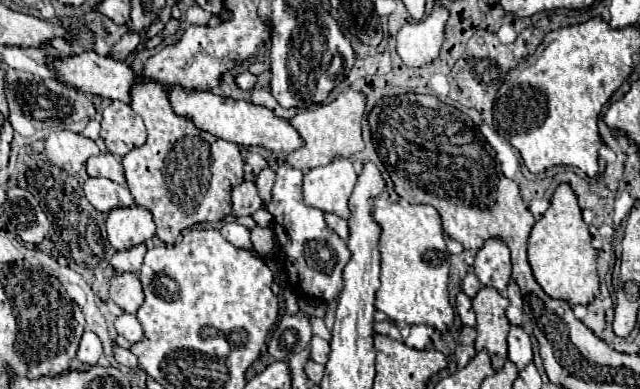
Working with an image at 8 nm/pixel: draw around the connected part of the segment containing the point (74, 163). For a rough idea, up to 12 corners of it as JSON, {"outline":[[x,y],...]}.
{"outline":[[53,132],[45,140],[49,160],[77,174],[99,146],[75,132]]}

